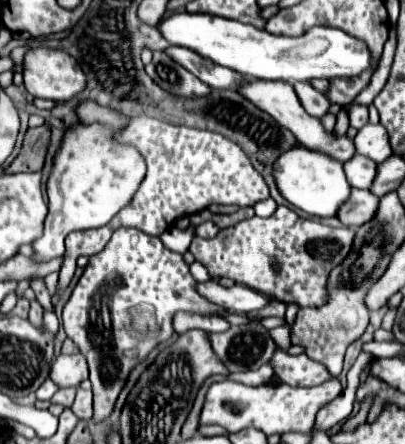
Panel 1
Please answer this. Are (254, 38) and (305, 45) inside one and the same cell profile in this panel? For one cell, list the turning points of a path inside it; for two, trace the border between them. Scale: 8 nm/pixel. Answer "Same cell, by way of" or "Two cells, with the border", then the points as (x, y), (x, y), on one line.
Same cell, by way of (278, 44)

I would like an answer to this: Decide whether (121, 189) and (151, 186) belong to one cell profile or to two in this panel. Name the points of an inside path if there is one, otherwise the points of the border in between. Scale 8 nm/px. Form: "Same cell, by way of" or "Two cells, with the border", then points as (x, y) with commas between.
Two cells, with the border (85, 230), (97, 229), (110, 223), (133, 199), (142, 179), (146, 176), (147, 165), (140, 152), (135, 147), (115, 142), (113, 136)

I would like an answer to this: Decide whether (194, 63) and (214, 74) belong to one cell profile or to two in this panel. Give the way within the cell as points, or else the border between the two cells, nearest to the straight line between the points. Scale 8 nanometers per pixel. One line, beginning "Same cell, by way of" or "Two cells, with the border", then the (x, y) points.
Same cell, by way of (203, 72)

